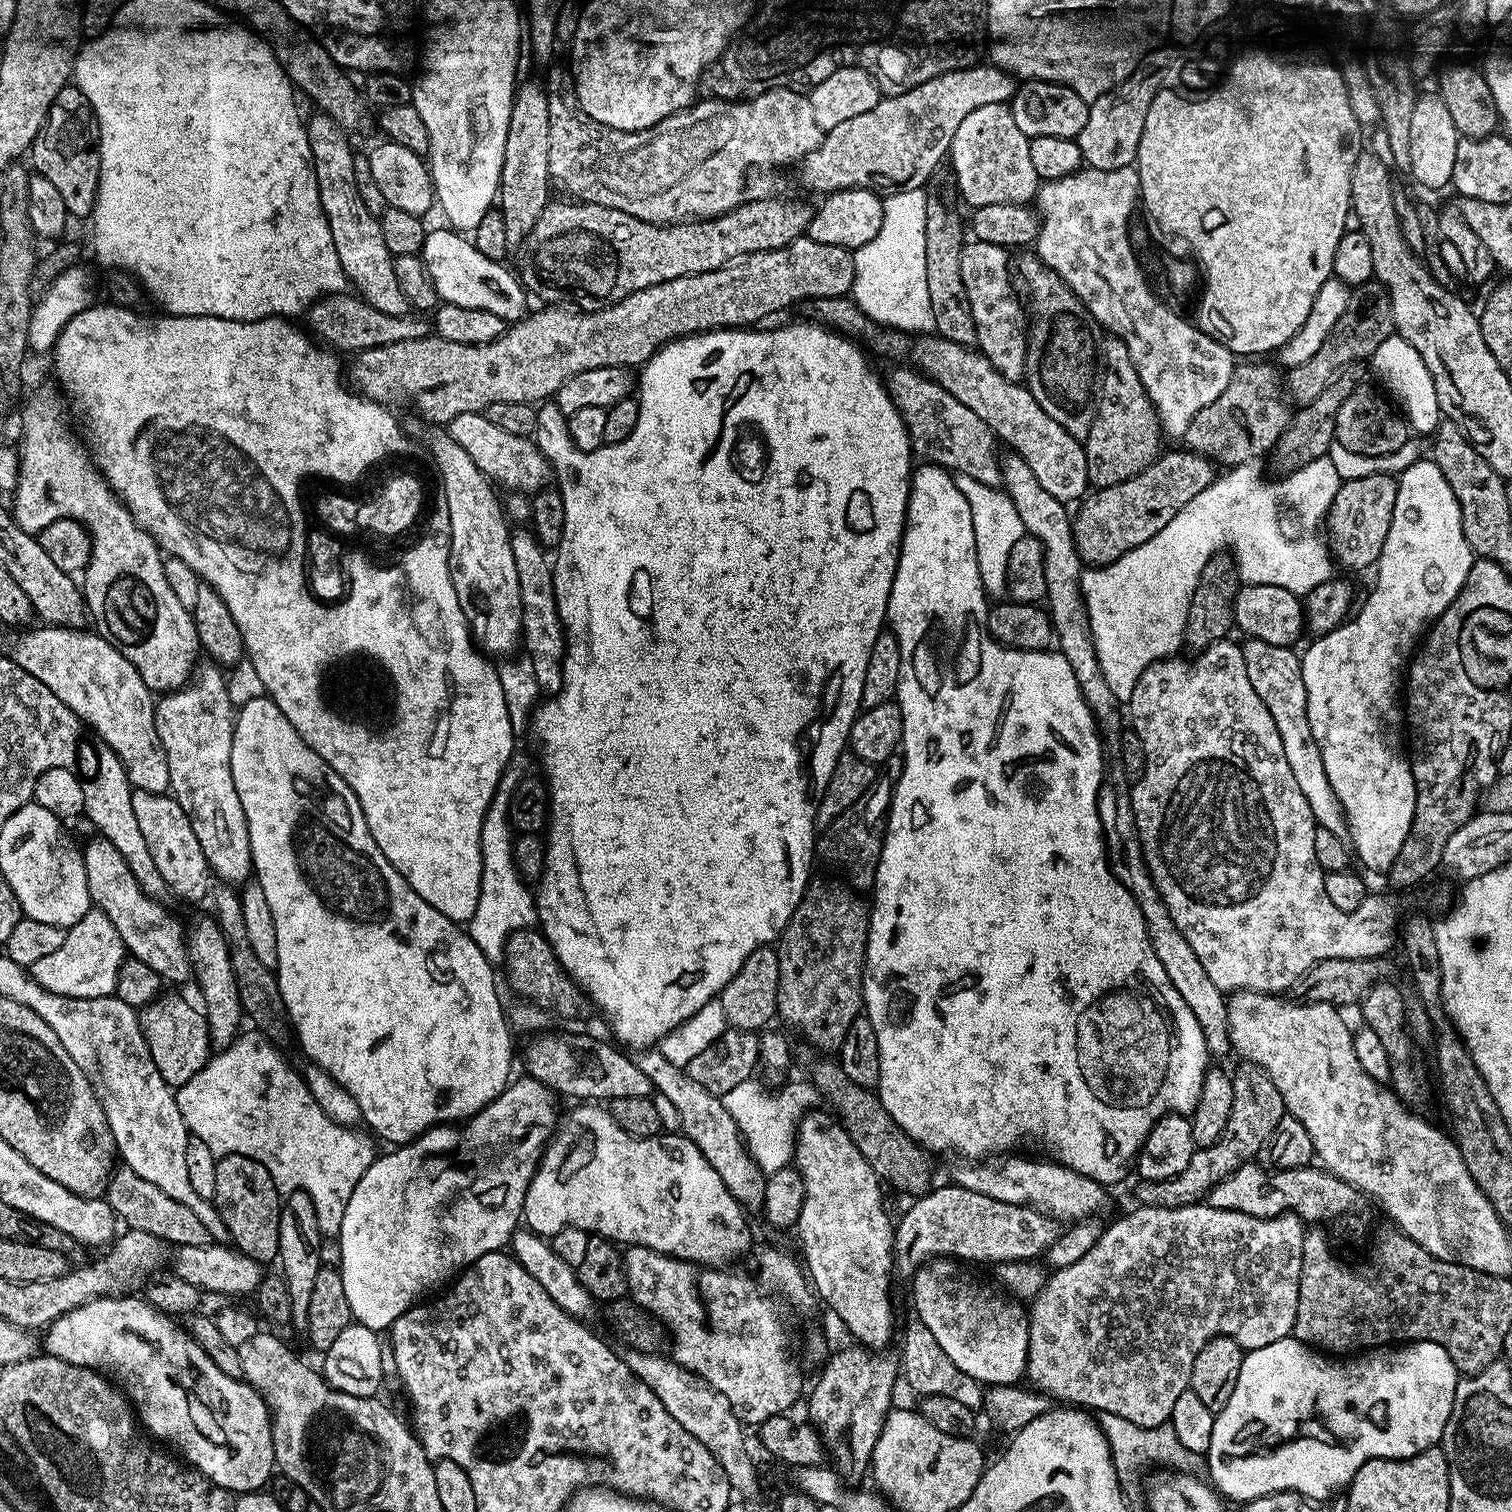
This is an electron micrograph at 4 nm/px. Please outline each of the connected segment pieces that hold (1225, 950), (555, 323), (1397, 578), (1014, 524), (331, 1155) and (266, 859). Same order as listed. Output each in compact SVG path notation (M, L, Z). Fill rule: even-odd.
M1225 638L1219 640L1216 644L1212 644L1209 648L1203 649L1199 653L1200 656L1191 664L1188 660L1176 660L1180 658L1169 658L1167 660L1158 660L1150 665L1142 674L1142 678L1138 678L1138 686L1134 686L1134 694L1130 694L1130 698L1126 701L1126 712L1132 715L1131 731L1136 732L1138 738L1141 739L1145 752L1144 770L1142 775L1131 785L1130 795L1132 798L1132 809L1136 815L1136 835L1140 838L1140 843L1144 850L1144 861L1148 864L1148 872L1152 875L1154 886L1158 890L1158 894L1162 898L1162 902L1166 906L1166 910L1170 910L1170 918L1174 918L1174 926L1178 926L1178 930L1182 930L1182 934L1186 938L1186 942L1190 942L1191 949L1194 954L1198 954L1198 962L1202 962L1202 967L1206 969L1206 974L1210 974L1210 982L1214 982L1214 986L1218 986L1220 991L1225 994L1239 992L1270 992L1273 994L1284 994L1291 989L1292 984L1302 978L1304 972L1308 972L1318 962L1329 960L1330 958L1374 958L1391 953L1392 948L1392 927L1396 924L1396 908L1392 904L1387 904L1380 894L1369 895L1367 900L1362 902L1362 906L1358 906L1358 910L1353 912L1343 912L1338 910L1338 906L1333 906L1330 898L1326 898L1326 890L1324 889L1324 869L1318 866L1318 862L1314 858L1314 834L1317 830L1317 822L1314 814L1310 814L1310 806L1306 803L1302 790L1298 790L1298 781L1294 778L1293 772L1290 771L1290 762L1286 762L1286 750L1282 750L1282 737L1278 734L1278 726L1274 726L1274 718L1270 718L1270 710L1266 710L1266 706L1262 702L1262 698L1258 698L1258 694L1254 694L1254 686L1250 686L1250 678L1246 678L1246 662L1244 661L1244 650L1239 643L1231 644L1231 639Z
M805 234L781 248L740 256L729 264L723 264L718 270L670 278L646 290L638 290L614 306L597 312L582 312L572 306L541 307L544 308L541 312L533 311L525 315L523 320L515 321L494 342L446 342L441 336L429 334L422 338L367 348L353 359L356 361L349 372L347 369L346 376L350 384L352 379L351 387L359 395L375 400L377 404L387 405L388 400L398 399L401 392L406 399L412 400L413 406L426 419L436 423L433 425L447 426L454 418L458 418L458 414L484 412L494 402L539 405L555 397L558 389L567 380L574 378L574 374L582 374L586 370L628 370L631 364L643 366L665 344L681 340L683 336L699 336L702 332L715 332L721 328L756 326L763 316L772 316L791 304L821 300L827 296L847 297L851 293L855 273L854 258L849 249L814 242Z
M1421 458L1418 462L1414 462L1414 466L1399 473L1394 514L1390 518L1390 534L1386 534L1386 542L1382 542L1382 554L1374 565L1376 585L1373 586L1372 593L1365 598L1360 613L1357 616L1355 613L1351 619L1334 631L1326 633L1325 636L1315 637L1311 641L1313 644L1305 652L1302 652L1300 665L1302 666L1302 682L1306 682L1306 706L1310 718L1310 730L1320 747L1322 766L1326 766L1326 778L1330 780L1330 790L1334 790L1344 811L1344 817L1350 830L1350 844L1354 849L1355 857L1357 854L1361 862L1365 864L1363 867L1369 872L1391 873L1394 862L1398 858L1398 850L1402 850L1402 842L1406 842L1406 834L1410 834L1410 822L1414 818L1416 783L1412 773L1412 762L1406 751L1406 716L1402 711L1402 681L1405 679L1410 657L1413 655L1418 641L1425 635L1429 625L1446 611L1450 602L1454 602L1454 598L1460 593L1470 574L1473 559L1472 547L1470 542L1466 542L1466 534L1462 530L1462 514L1458 506L1458 498L1454 498L1454 490L1450 490L1450 482L1446 482L1446 478L1442 474L1442 470L1438 470L1435 460Z
M962 475L956 476L956 485L958 490L962 490L962 494L966 494L966 502L970 502L970 518L974 518L974 546L980 575L979 587L985 588L988 592L1003 593L1006 588L1006 566L1010 550L1022 535L1018 510L1014 510L1014 502L1007 492L999 487L983 484Z
M259 1030L251 1031L241 1031L240 1035L236 1037L235 1043L226 1049L217 1051L209 1059L208 1065L200 1070L194 1078L190 1078L190 1082L186 1082L181 1088L175 1089L174 1095L178 1110L186 1122L189 1133L198 1137L202 1142L206 1142L206 1146L210 1146L210 1150L218 1158L222 1156L245 1156L262 1166L266 1166L266 1170L271 1174L273 1182L276 1183L276 1189L282 1194L307 1192L316 1207L316 1217L318 1218L318 1226L320 1227L321 1233L328 1238L339 1237L340 1227L342 1226L342 1214L346 1214L346 1206L350 1202L350 1194L354 1194L354 1186L358 1186L362 1174L366 1174L366 1170L372 1164L373 1160L376 1159L378 1149L370 1141L363 1140L358 1134L359 1131L343 1128L338 1122L326 1118L326 1114L322 1114L322 1106L318 1106L318 1102L314 1102L310 1090L304 1085L303 1075L297 1069L295 1072L294 1069L288 1068L283 1054L272 1045L275 1043L265 1033Z
M262 695L254 698L238 708L234 716L232 725L232 745L230 746L230 770L234 774L234 790L238 790L238 799L242 801L242 810L246 810L246 822L248 823L248 833L250 834L250 850L252 851L252 871L254 873L255 883L262 886L262 894L266 894L266 902L270 905L270 914L274 917L274 930L278 937L278 962L275 966L276 981L280 987L282 994L282 1002L287 1019L296 1027L296 1036L300 1039L300 1044L304 1047L304 1052L308 1055L307 1059L311 1063L316 1064L319 1068L325 1068L332 1077L337 1080L346 1090L350 1090L350 1094L354 1098L354 1102L358 1102L358 1106L364 1115L363 1123L369 1124L378 1135L384 1140L389 1140L392 1146L399 1146L408 1143L410 1140L415 1140L421 1136L423 1132L429 1128L447 1125L449 1122L464 1122L476 1115L477 1112L483 1110L490 1102L494 1102L497 1094L504 1091L510 1083L512 1072L512 1036L514 1037L513 1029L510 1027L509 1021L506 1019L506 1008L496 1004L500 1000L500 996L496 993L496 976L494 966L482 954L482 950L478 950L476 943L468 937L467 931L457 921L446 918L438 910L434 910L434 906L430 906L418 895L414 889L405 882L402 874L398 874L398 870L386 858L386 854L382 854L382 850L378 850L378 846L374 842L374 838L370 834L370 826L366 826L366 818L362 814L362 806L358 802L358 798L354 794L354 790L344 787L343 778L336 773L328 764L321 762L318 754L314 754L314 750L310 750L304 746L304 740L294 730L294 726L290 726L290 718L286 718L286 714L282 714L282 710L278 710L276 703L267 695Z

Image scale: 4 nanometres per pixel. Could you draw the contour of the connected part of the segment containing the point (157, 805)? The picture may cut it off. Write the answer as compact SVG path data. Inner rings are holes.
M133 791L132 801L142 838L146 838L146 846L150 846L150 858L154 858L154 866L158 866L158 874L162 874L169 893L184 900L200 900L204 895L205 899L210 892L210 869L206 854L202 854L202 846L194 835L194 826L190 826L190 818L180 803L162 792Z

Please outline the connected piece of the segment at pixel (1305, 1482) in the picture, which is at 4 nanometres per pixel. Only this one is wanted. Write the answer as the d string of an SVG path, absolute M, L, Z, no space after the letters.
M1293 1335L1283 1336L1278 1342L1270 1342L1270 1346L1245 1351L1242 1371L1238 1373L1238 1386L1234 1386L1230 1402L1226 1402L1226 1406L1222 1406L1222 1410L1215 1413L1214 1430L1206 1453L1209 1476L1207 1479L1212 1488L1229 1501L1247 1502L1275 1492L1291 1492L1297 1497L1305 1496L1308 1500L1324 1500L1327 1496L1334 1495L1339 1488L1340 1491L1347 1489L1352 1483L1352 1477L1367 1460L1406 1460L1439 1445L1443 1441L1444 1427L1454 1406L1454 1394L1458 1383L1458 1373L1450 1354L1446 1354L1446 1350L1434 1342L1418 1340L1405 1343L1403 1346L1384 1346L1379 1350L1369 1351L1367 1356L1368 1360L1352 1358L1349 1359L1352 1360L1349 1364L1343 1364L1340 1361L1343 1359L1329 1358L1323 1351L1308 1347Z

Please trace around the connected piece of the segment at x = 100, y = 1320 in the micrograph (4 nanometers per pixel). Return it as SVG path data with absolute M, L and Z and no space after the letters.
M136 1294L100 1296L49 1324L43 1333L44 1340L42 1336L42 1348L47 1355L62 1358L74 1366L91 1368L115 1381L133 1409L138 1410L147 1435L176 1444L175 1451L213 1484L227 1488L232 1494L263 1489L273 1479L276 1463L268 1405L249 1384L222 1374L206 1350L176 1324L179 1323L174 1322L173 1317L165 1316L147 1299L140 1297L139 1300Z

